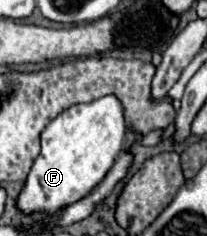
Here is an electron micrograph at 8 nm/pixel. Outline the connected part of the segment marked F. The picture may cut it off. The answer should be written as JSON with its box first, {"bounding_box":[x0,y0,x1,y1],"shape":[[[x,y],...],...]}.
{"bounding_box":[16,96,126,220],"shape":[[[104,96],[90,104],[70,106],[44,128],[40,156],[34,160],[24,188],[16,198],[16,208],[26,216],[42,212],[52,220],[60,218],[64,206],[86,198],[104,180],[104,174],[108,174],[122,150],[124,136],[126,124],[116,96]]]}

